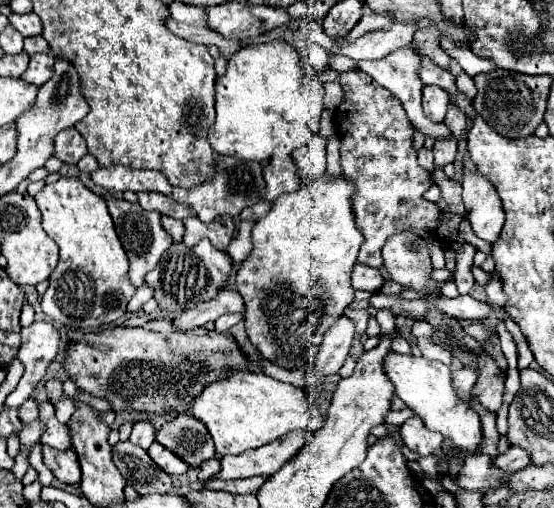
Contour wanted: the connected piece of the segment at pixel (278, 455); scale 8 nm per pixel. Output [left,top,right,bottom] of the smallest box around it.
[210,432,312,480]

